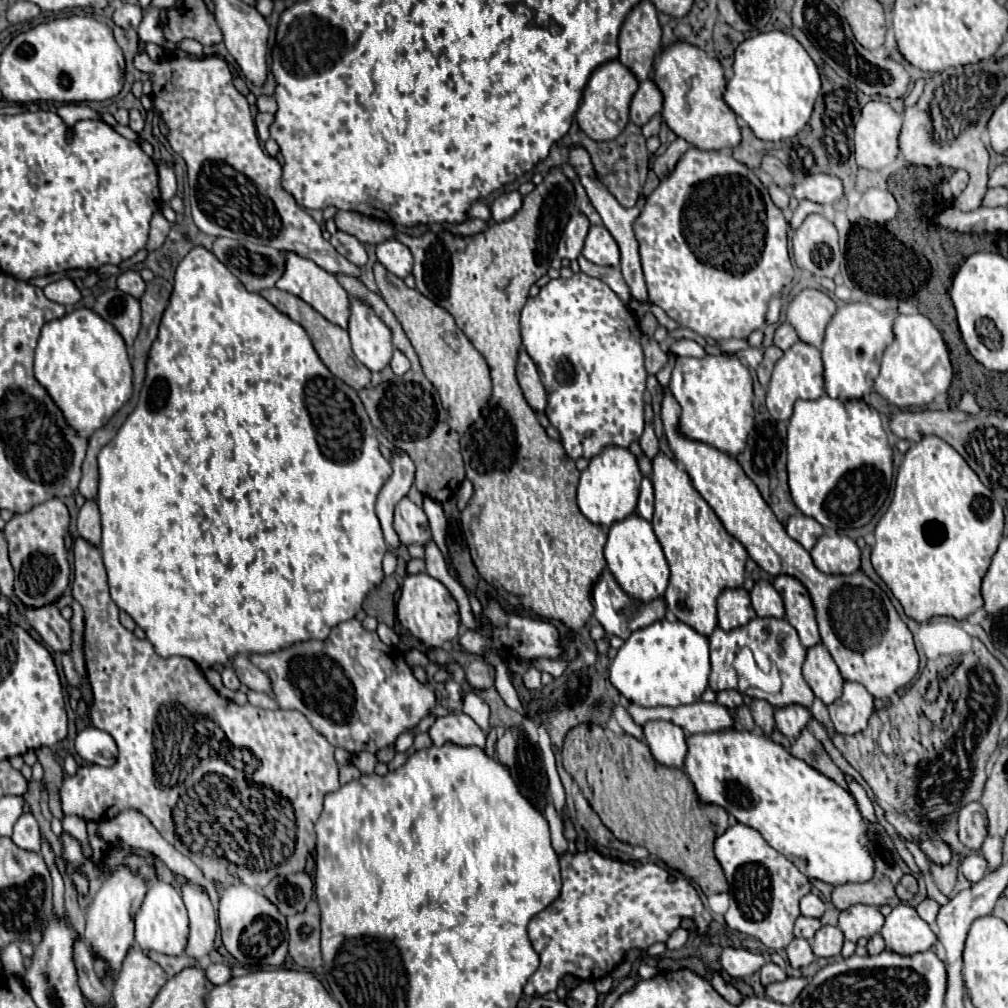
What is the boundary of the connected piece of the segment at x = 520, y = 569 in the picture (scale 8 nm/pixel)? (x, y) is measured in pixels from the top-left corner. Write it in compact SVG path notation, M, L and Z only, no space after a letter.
M552 169L544 181L530 193L524 197L524 203L522 203L522 209L510 219L510 221L502 221L502 223L494 223L490 225L490 229L486 233L480 233L476 237L454 237L450 231L442 231L442 233L424 233L422 237L406 237L402 233L398 233L398 239L408 245L408 249L412 251L414 255L414 279L416 279L416 289L424 295L424 297L430 297L436 305L444 307L456 321L456 325L464 331L464 335L470 339L470 343L484 355L488 367L490 367L490 373L492 373L492 397L488 399L486 407L482 409L482 425L474 431L474 433L464 433L460 437L460 451L462 451L462 459L464 459L464 467L466 467L466 479L470 479L470 483L474 485L474 493L466 505L466 509L462 511L462 529L464 529L464 537L466 537L466 545L470 549L470 555L472 555L472 561L476 565L476 571L478 575L488 583L492 585L498 593L502 593L502 599L506 599L508 605L516 607L518 611L528 611L528 613L534 613L542 619L548 619L548 621L562 621L568 629L582 629L586 625L586 621L592 617L592 603L590 603L590 591L592 591L592 585L594 581L600 577L602 569L606 567L606 561L604 561L604 555L602 555L602 549L606 545L606 533L600 525L594 525L590 523L578 509L576 505L576 487L578 487L578 479L580 479L580 471L576 469L574 461L566 455L564 447L560 441L554 441L546 435L544 427L540 425L540 421L536 419L536 413L530 409L530 405L526 403L524 395L522 395L522 389L518 385L518 379L516 379L516 365L518 365L518 351L520 351L520 345L522 345L522 339L520 339L520 311L528 299L528 291L530 287L542 277L548 273L550 269L550 263L556 255L556 245L560 241L560 233L562 233L562 225L568 223L570 219L570 213L574 209L574 187L570 183L570 179L560 171L560 169Z

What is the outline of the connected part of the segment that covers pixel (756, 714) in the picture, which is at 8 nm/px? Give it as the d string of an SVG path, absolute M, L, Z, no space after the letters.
M754 699L752 705L750 705L750 711L752 711L752 717L754 717L754 723L762 729L764 735L770 737L770 733L774 731L774 707L768 703L768 701L758 701Z

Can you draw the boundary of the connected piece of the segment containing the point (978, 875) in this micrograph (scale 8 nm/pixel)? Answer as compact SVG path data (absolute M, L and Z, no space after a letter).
M968 855L962 865L960 865L960 871L964 873L964 877L970 881L970 883L978 883L986 873L988 873L988 863L982 855Z

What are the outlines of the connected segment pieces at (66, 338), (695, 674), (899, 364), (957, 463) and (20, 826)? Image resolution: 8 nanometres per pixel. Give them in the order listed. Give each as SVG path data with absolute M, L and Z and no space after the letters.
M76 309L62 319L50 321L42 327L34 359L34 377L54 399L70 429L74 429L80 437L90 437L132 397L132 367L128 361L126 345L122 337L118 337L118 331L112 325L106 325L106 321L102 321L92 309Z
M662 619L638 629L618 649L610 665L610 681L630 703L640 707L678 707L700 699L710 675L709 641L690 625Z
M898 315L892 325L894 341L884 349L880 375L874 381L874 391L896 407L928 405L938 393L946 393L954 371L948 347L940 331L924 315Z
M922 437L922 441L910 445L910 449L906 451L904 455L904 461L902 465L898 467L898 475L896 475L896 489L894 489L894 497L892 497L892 503L888 507L888 511L884 513L884 517L878 521L876 525L876 545L872 547L872 565L876 569L876 573L882 577L882 581L890 587L890 591L894 593L894 597L902 603L904 607L904 613L918 621L918 623L924 623L936 615L946 615L946 617L954 617L954 619L964 619L968 615L972 615L974 611L978 611L982 607L982 595L980 595L980 583L982 583L982 577L986 575L986 569L998 549L998 543L1002 539L1002 527L1004 527L1004 511L1002 511L1002 505L992 501L992 491L986 489L982 485L982 481L978 479L978 475L970 469L970 465L964 461L964 457L954 449L950 447L946 441L942 441L940 437Z
M32 813L20 815L20 819L18 819L16 825L14 825L12 841L14 841L20 849L40 853L40 829L38 829L38 821L34 819Z

